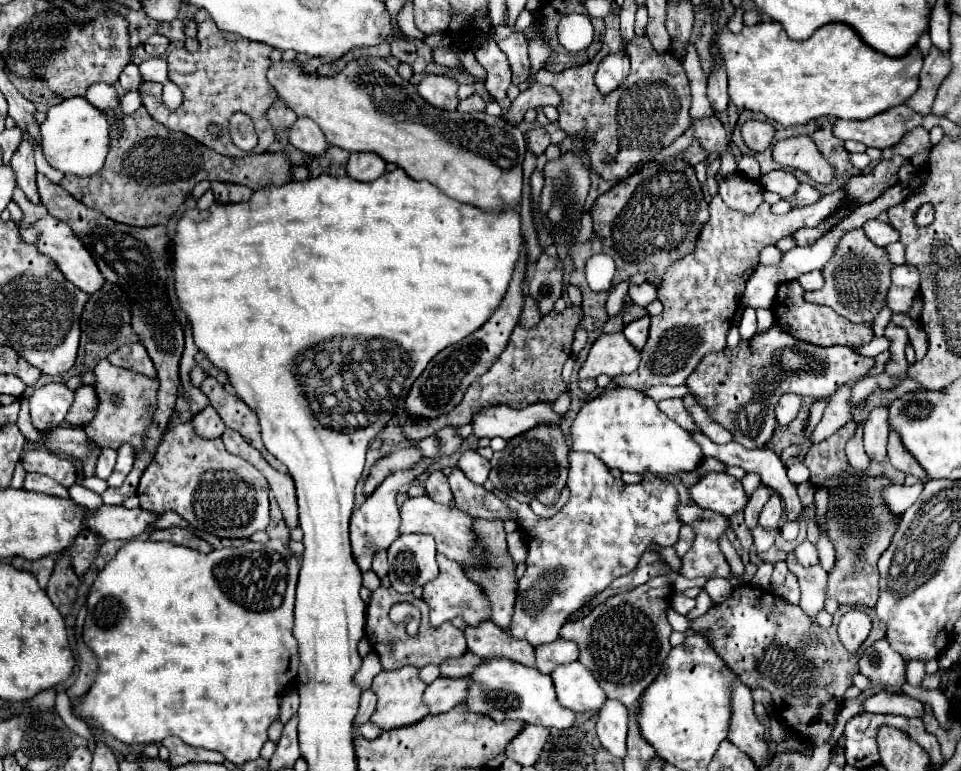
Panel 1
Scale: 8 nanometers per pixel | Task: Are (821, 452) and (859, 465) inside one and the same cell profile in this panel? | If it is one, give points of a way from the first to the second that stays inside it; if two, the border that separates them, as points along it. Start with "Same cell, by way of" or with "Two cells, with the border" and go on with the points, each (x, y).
Two cells, with the border (849, 463), (848, 458), (845, 454), (845, 448), (848, 444), (848, 441), (851, 440), (851, 438), (855, 436), (855, 434), (857, 433), (857, 421)

